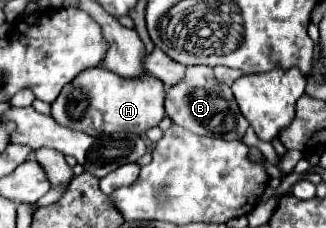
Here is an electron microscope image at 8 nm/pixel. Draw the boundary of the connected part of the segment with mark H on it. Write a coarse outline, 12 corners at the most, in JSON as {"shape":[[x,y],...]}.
{"shape":[[89,68],[51,104],[89,136],[141,136],[163,120],[165,86]]}

